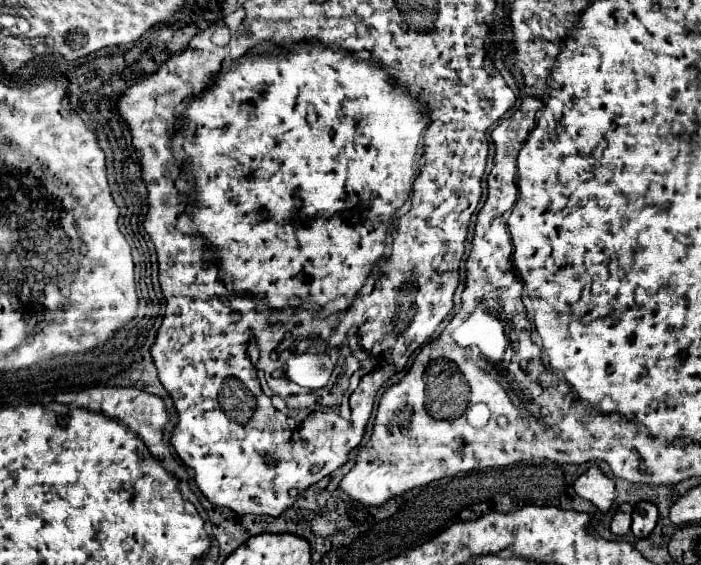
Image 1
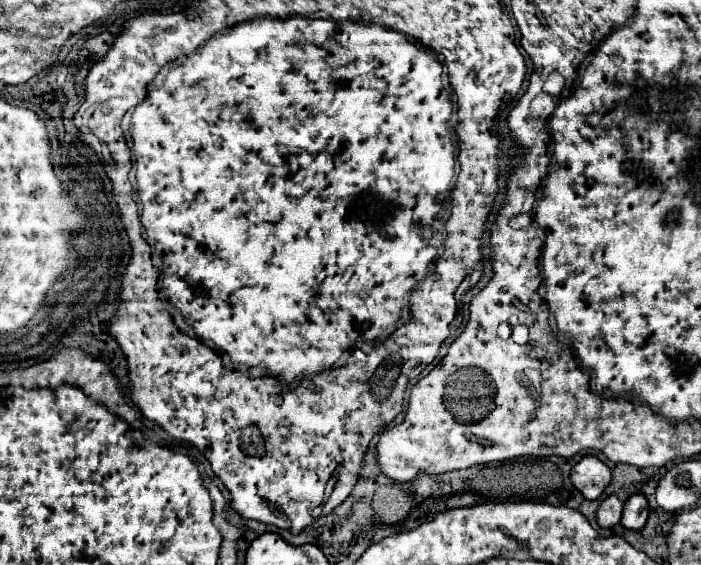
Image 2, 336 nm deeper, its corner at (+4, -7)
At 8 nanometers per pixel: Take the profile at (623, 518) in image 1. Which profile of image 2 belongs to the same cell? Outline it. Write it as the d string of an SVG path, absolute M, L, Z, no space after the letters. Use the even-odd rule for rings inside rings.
M611 494L601 502L597 510L597 524L601 528L613 528L615 524L619 524L621 512L623 512L623 502Z

